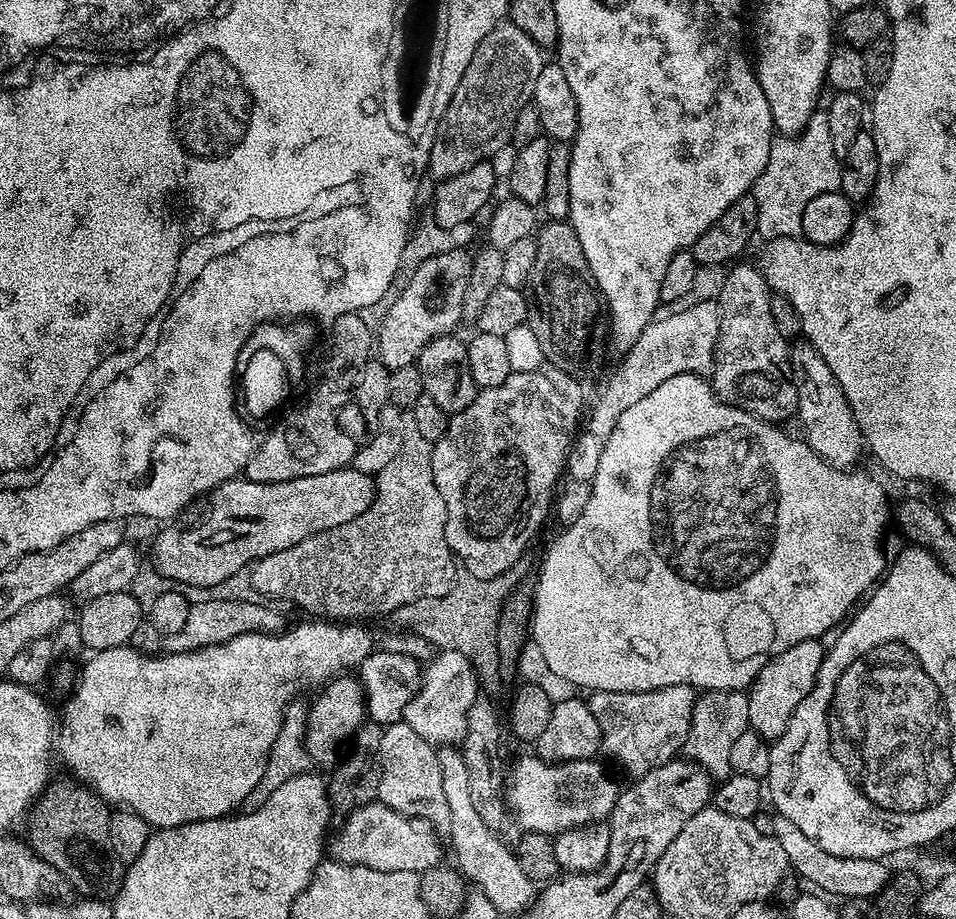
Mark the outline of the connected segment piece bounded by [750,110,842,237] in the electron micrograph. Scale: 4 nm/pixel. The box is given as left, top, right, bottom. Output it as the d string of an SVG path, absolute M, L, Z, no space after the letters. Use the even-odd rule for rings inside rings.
M824 110L813 112L810 122L794 136L777 135L770 146L770 158L766 158L766 170L756 179L756 185L752 187L750 195L758 202L758 214L761 221L772 227L771 235L796 236L797 225L793 223L794 216L787 212L787 208L799 210L810 202L810 198L818 198L818 194L835 192L840 187L840 165L842 160L835 156L834 147L831 146L830 129L827 121L828 113Z

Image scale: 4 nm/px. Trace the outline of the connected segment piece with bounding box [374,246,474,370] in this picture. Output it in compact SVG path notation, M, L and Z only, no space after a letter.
M452 246L448 252L440 253L436 257L428 258L421 264L412 276L403 281L404 289L396 296L396 301L389 308L383 309L378 331L374 336L374 352L380 363L385 364L389 370L393 368L410 368L420 357L420 351L432 340L446 336L457 331L460 320L465 319L464 295L472 269L473 253L464 248Z

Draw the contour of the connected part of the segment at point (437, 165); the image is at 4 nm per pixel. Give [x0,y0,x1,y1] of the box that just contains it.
[426,22,546,182]

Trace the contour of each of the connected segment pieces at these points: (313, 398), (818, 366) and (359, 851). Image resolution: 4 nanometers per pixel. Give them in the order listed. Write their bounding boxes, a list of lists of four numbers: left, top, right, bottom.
[[243,382,358,484],[790,342,865,469],[330,802,441,873]]

